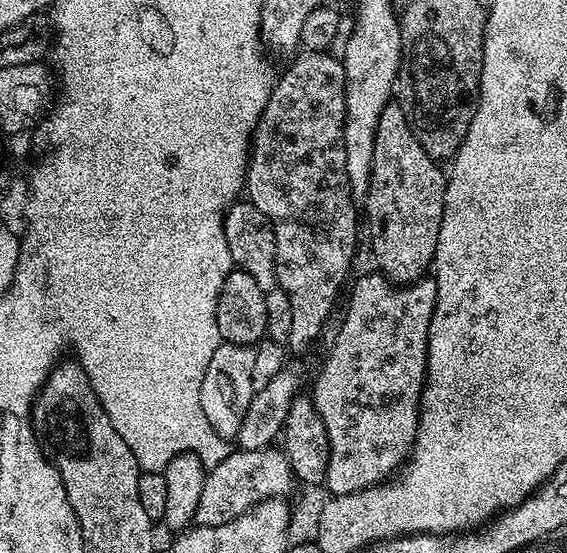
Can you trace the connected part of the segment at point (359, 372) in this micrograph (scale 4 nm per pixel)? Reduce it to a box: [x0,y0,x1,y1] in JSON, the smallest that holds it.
[314,270,435,496]

